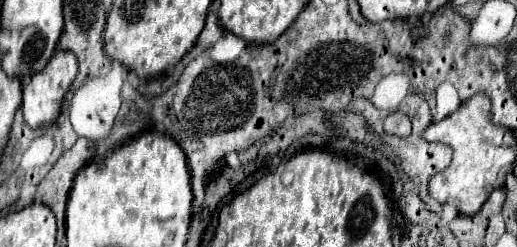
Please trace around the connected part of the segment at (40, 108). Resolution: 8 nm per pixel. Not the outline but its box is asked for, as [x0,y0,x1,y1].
[22,51,78,129]

